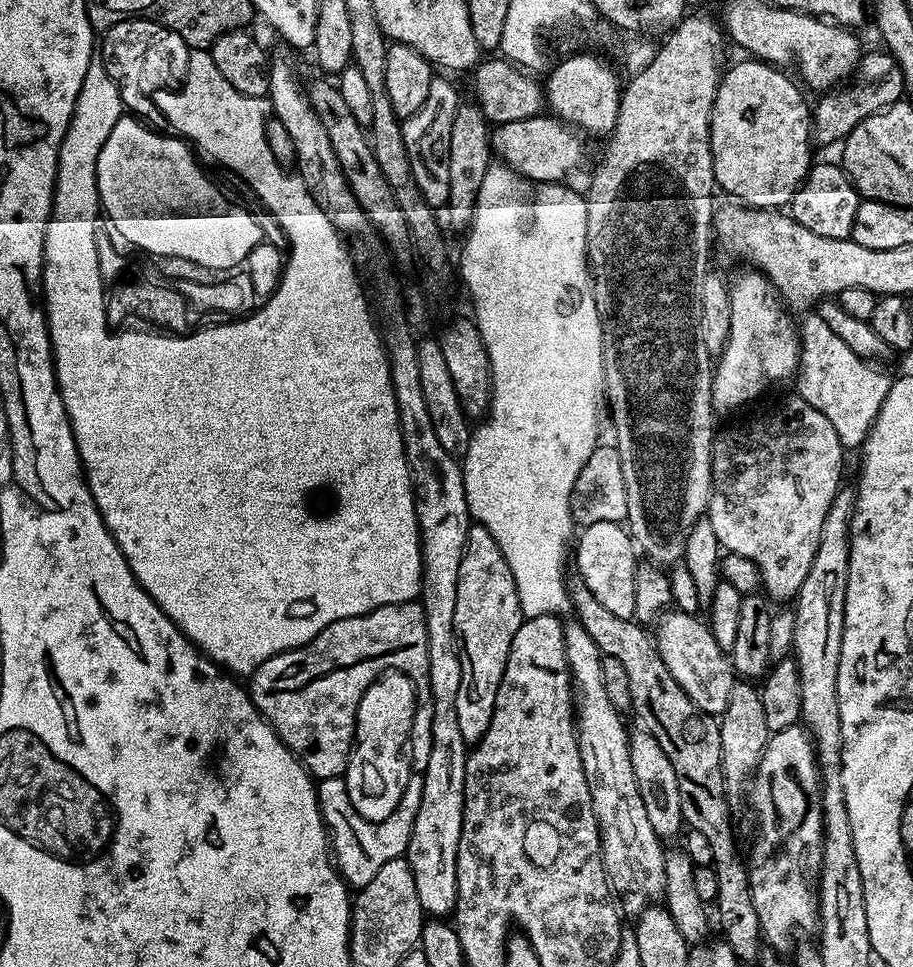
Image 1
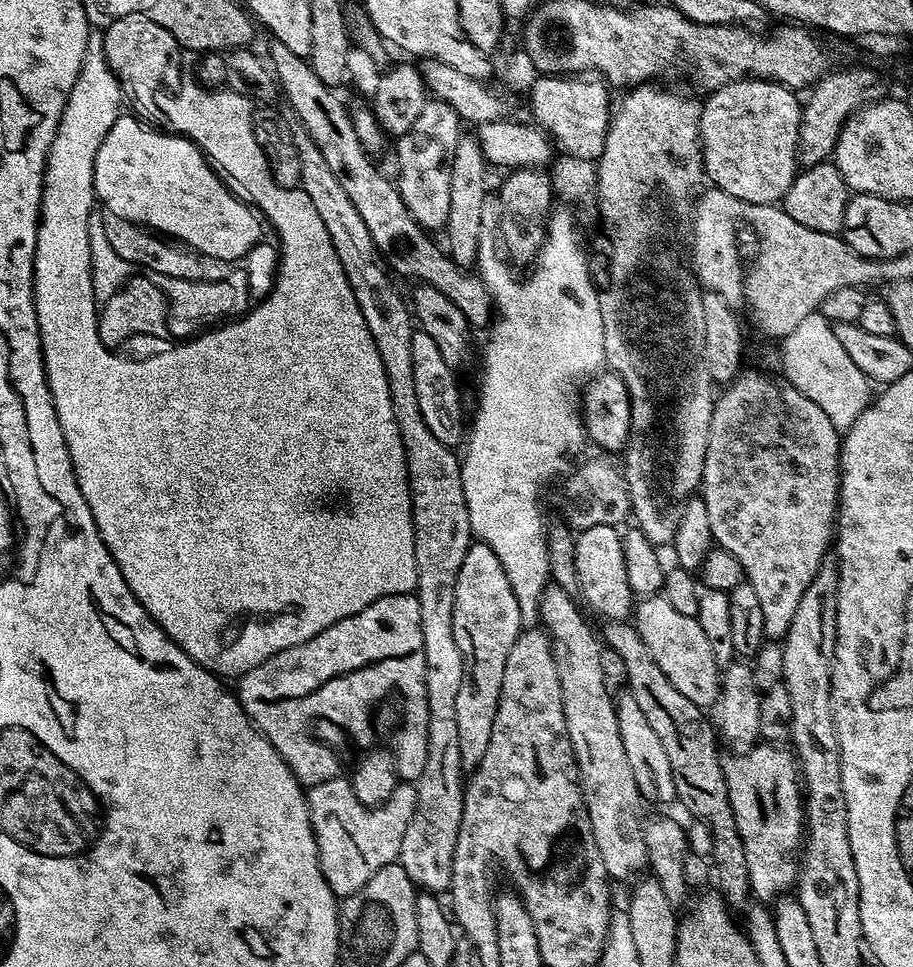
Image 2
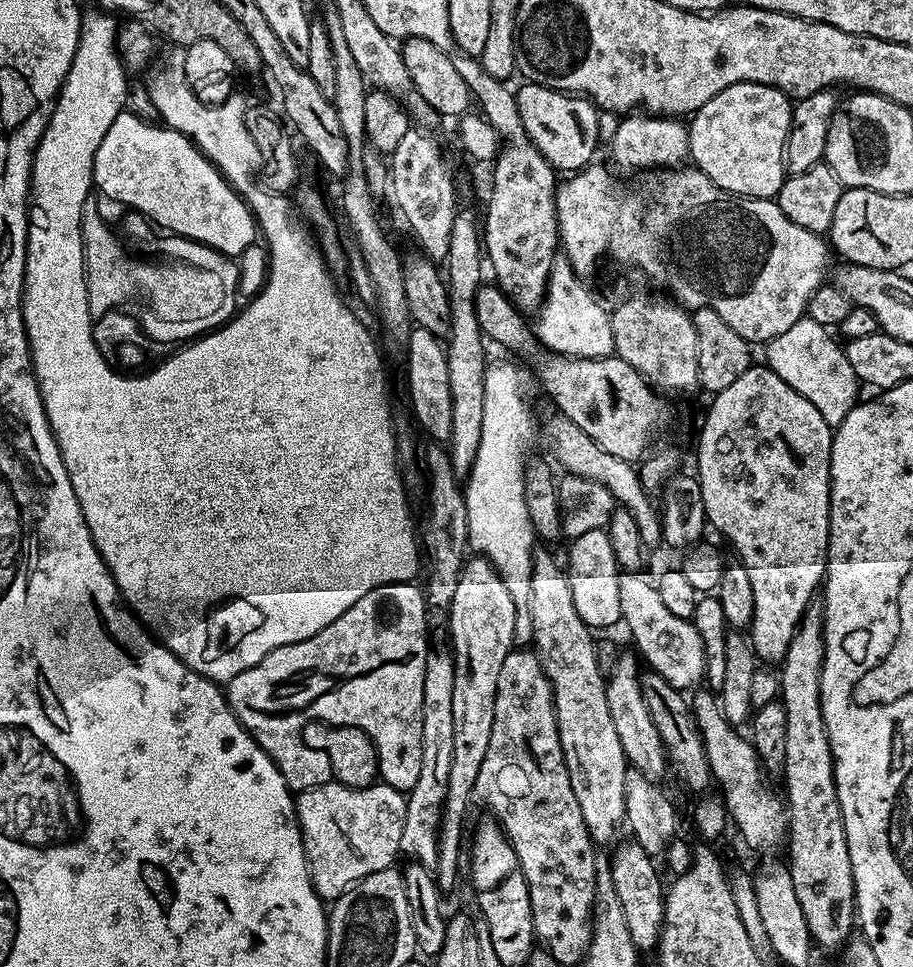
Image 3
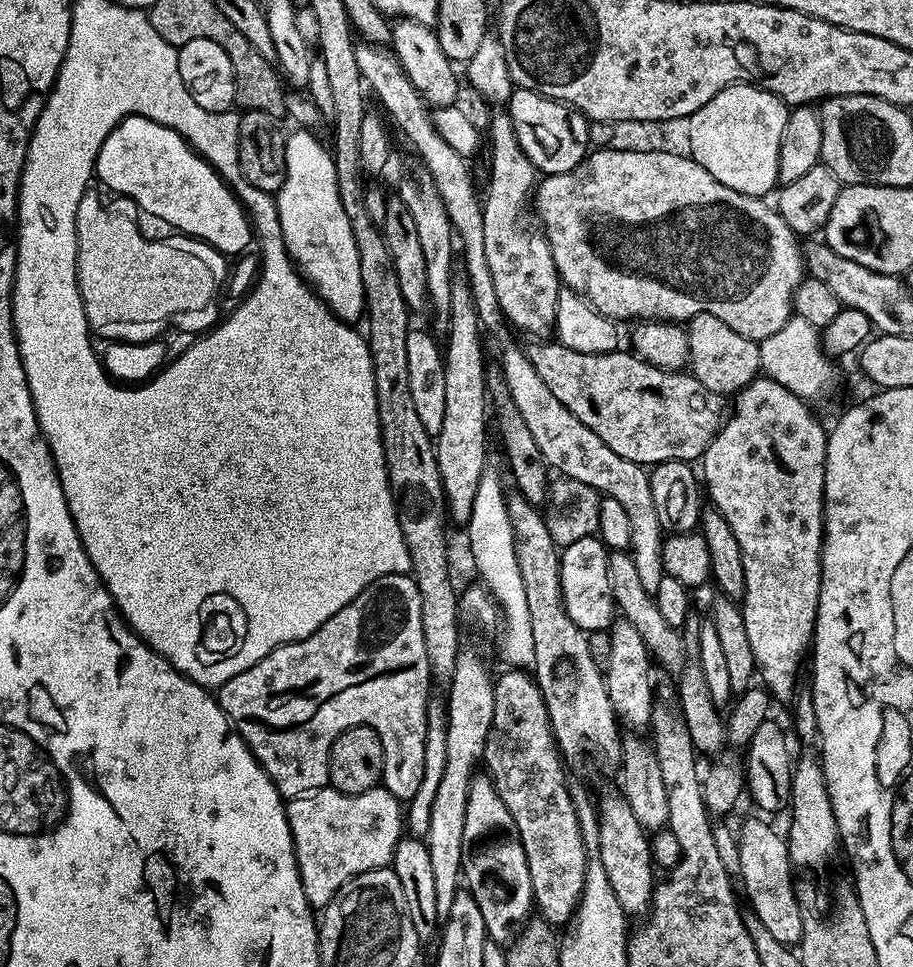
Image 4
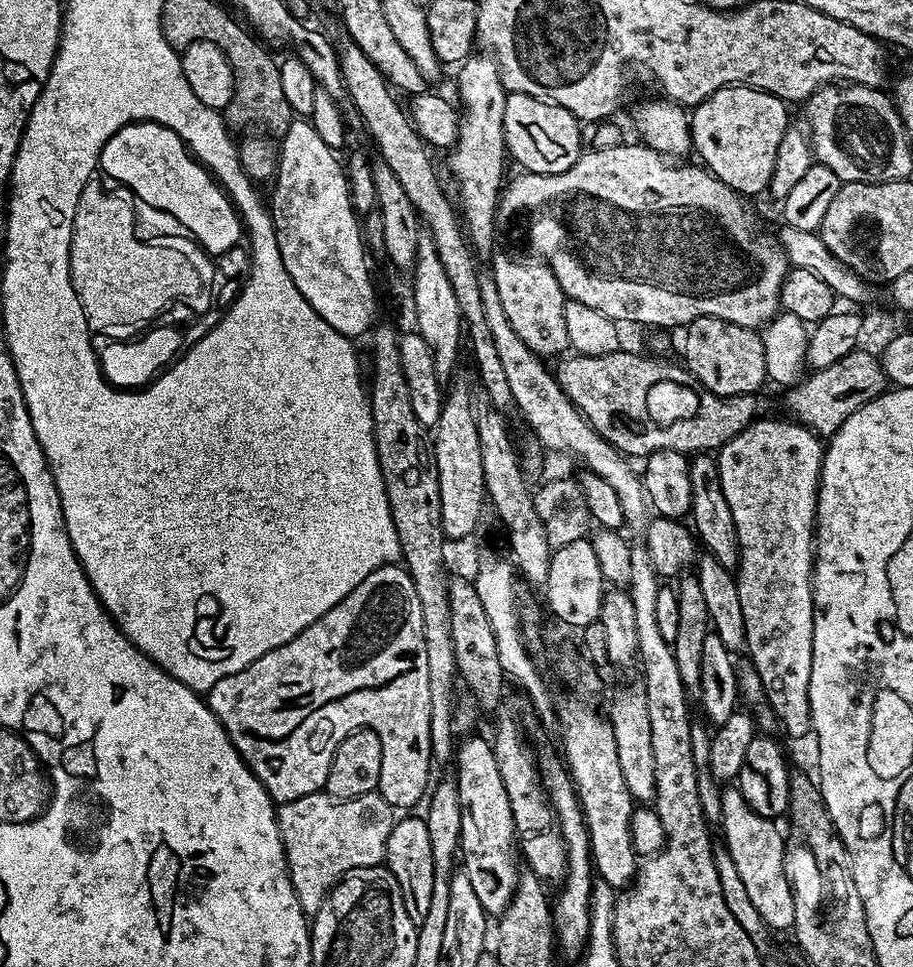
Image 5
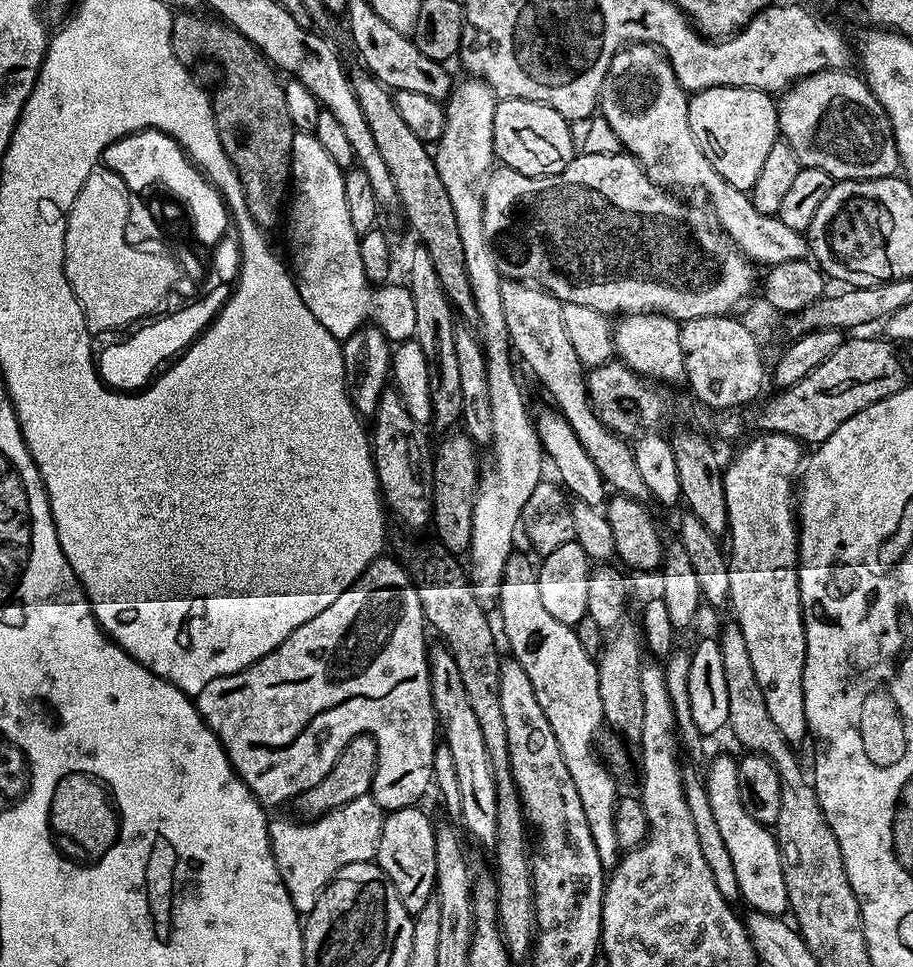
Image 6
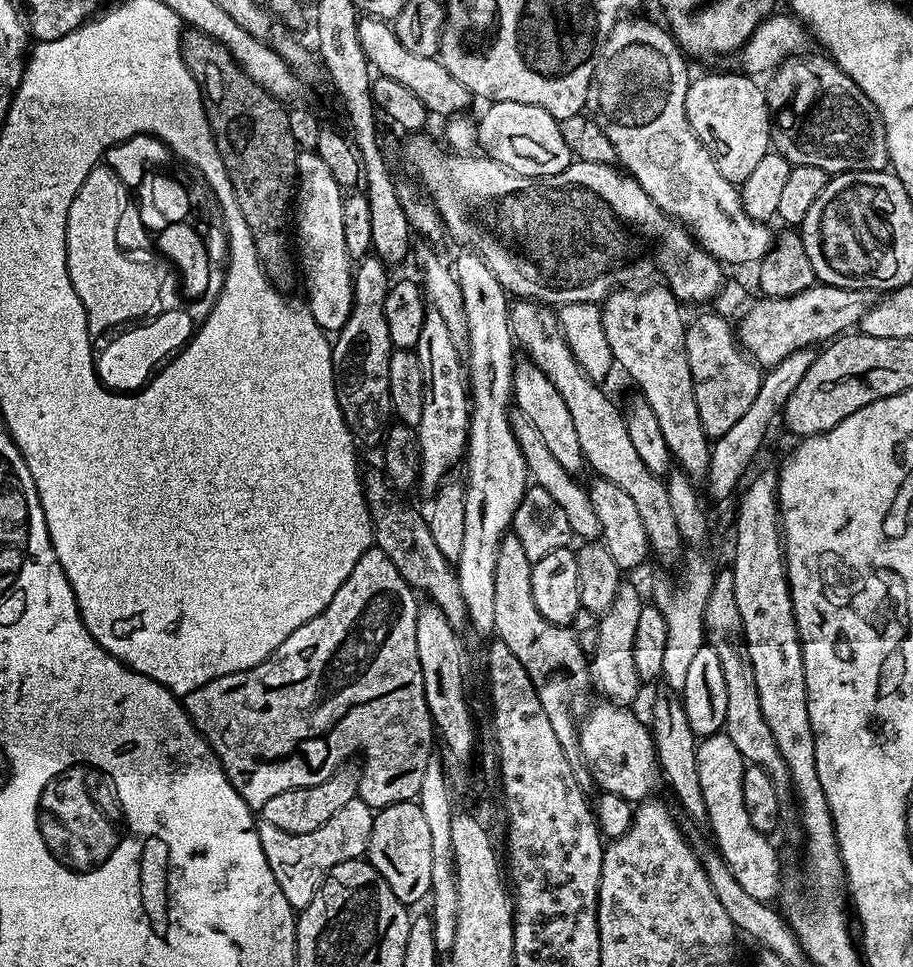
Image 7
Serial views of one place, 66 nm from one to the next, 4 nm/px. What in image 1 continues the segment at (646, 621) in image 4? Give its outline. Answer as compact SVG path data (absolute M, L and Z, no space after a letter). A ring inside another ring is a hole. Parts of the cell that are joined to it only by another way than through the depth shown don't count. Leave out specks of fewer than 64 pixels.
M668 610L655 621L654 639L662 662L666 662L666 670L674 674L674 682L686 690L689 698L714 717L724 713L726 702L730 702L730 690L738 677L732 670L729 653L723 652L718 642L714 642L714 634L707 623L699 615Z

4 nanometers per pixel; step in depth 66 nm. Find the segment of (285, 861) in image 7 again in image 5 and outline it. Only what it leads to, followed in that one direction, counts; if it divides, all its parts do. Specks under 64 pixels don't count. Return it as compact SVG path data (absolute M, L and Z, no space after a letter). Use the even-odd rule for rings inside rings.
M321 790L314 794L306 794L302 798L294 798L294 802L279 805L276 809L276 821L284 843L290 882L298 894L298 902L304 915L311 918L318 914L328 892L347 872L359 868L374 868L385 863L386 842L390 838L390 830L394 823L394 809L376 790L349 800L332 799Z

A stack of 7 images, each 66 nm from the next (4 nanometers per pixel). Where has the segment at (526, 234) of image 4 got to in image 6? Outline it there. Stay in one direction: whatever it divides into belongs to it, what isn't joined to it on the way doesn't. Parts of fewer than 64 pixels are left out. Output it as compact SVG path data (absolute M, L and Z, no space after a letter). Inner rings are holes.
M505 279L502 310L506 313L506 330L513 353L519 359L521 356L525 366L536 375L537 382L546 391L552 392L551 403L566 418L566 422L570 422L574 434L578 434L578 442L586 446L586 454L590 454L594 466L598 466L605 485L626 496L647 497L646 482L642 482L638 462L634 462L633 445L607 428L592 409L586 366L581 362L578 350L574 350L574 342L568 333L566 305L535 283Z

